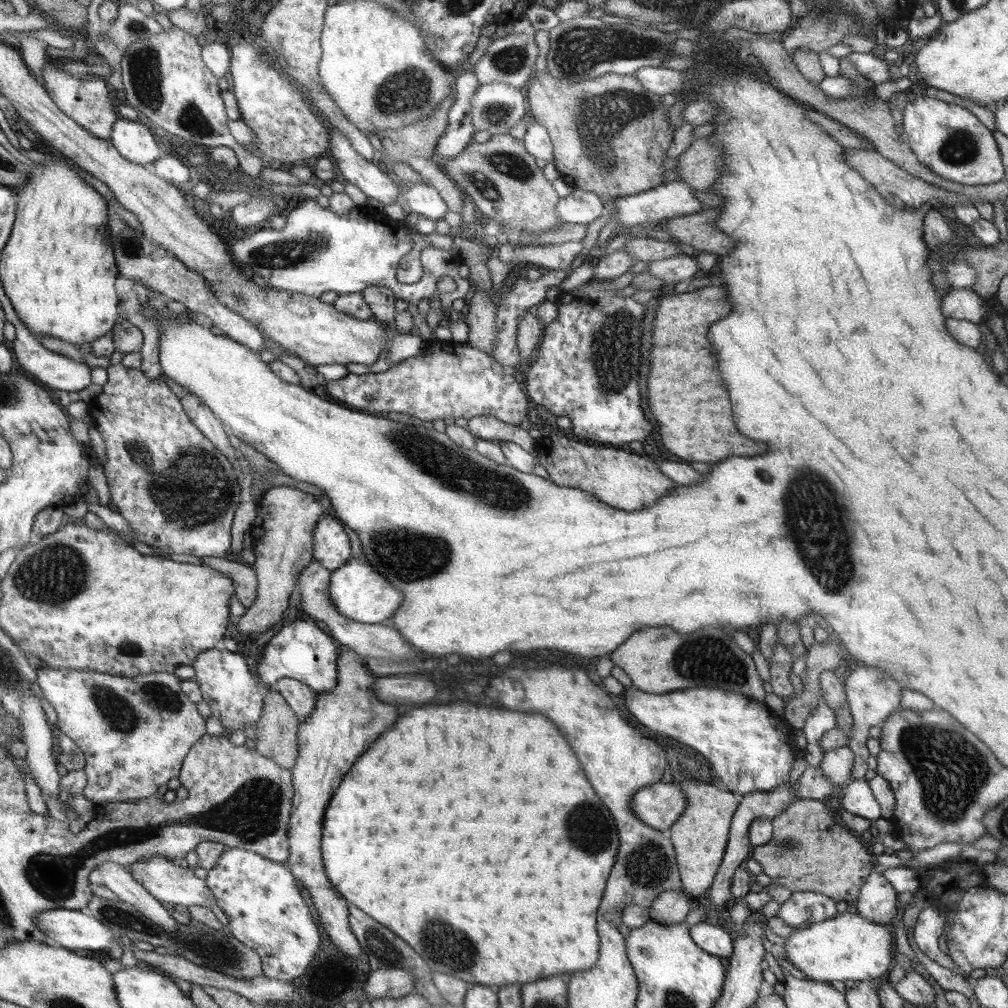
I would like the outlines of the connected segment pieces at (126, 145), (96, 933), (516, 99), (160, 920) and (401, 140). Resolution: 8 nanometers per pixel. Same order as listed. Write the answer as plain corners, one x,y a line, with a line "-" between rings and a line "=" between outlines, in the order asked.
118,120
114,124
112,142
130,163
151,167
160,158
160,144
142,122
=
52,909
39,912
34,921
45,931
50,943
75,950
107,949
115,933
90,913
=
500,82
479,85
470,100
470,119
472,119
475,131
488,131
491,135
510,133
510,129
529,115
528,111
525,89
514,88
510,84
=
115,862
100,863
90,872
90,882
112,890
121,901
130,903
138,912
155,922
157,927
170,932
174,939
178,922
159,900
131,877
126,866
=
454,98
447,99
437,111
418,123
380,132
378,136
383,142
383,147
388,150
390,160
405,163
405,150
424,159
434,160
435,146
448,127
448,114
454,101

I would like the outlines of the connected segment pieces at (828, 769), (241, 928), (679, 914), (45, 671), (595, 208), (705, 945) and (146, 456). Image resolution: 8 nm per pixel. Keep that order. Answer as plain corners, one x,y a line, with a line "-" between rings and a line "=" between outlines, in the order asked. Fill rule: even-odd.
847,746
830,749
824,753
819,764
822,774
835,786
844,787
851,781
852,769
855,763
855,754
=
227,847
216,864
207,871
206,884
212,889
213,896
216,896
216,906
227,916
227,927
234,938
260,955
263,974
284,982
293,982
300,974
304,974
320,948
320,930
310,912
312,908
306,906
306,898
298,890
300,880
293,875
292,869
251,849
=
664,891
653,900
649,908
652,920
668,926
682,923
691,911
695,900
684,891
=
49,665
46,668
36,669
36,684
40,686
44,698
50,701
58,715
58,723
55,725
56,731
63,732
80,747
85,756
84,770
87,776
87,785
83,795
94,804
99,805
102,802
126,802
134,799
145,799
155,796
158,786
166,784
171,778
181,777
185,758
201,738
206,734
204,728
204,716
198,714
196,703
191,700
189,695
181,688
181,679
171,672
142,673
134,678
111,675
110,673
94,672
91,670
74,669
55,669
=
579,189
562,197
556,211
566,223
588,226
605,213
605,202
594,192
=
702,921
689,926
689,933
697,945
712,956
728,958
732,954
734,939
719,925
=
118,363
117,365
108,365
106,367
108,373
108,382
104,386
97,390
93,390
89,397
96,399
96,406
100,410
108,410
112,414
94,414
90,413
92,418
92,425
100,432
104,439
104,446
106,446
105,456
106,462
102,465
104,474
107,478
107,484
110,492
110,503
114,504
118,508
120,516
128,522
130,528
136,533
135,536
148,544
154,549
159,549
160,552
172,554
191,554
202,558
203,556
214,556
224,558
226,556
226,550
230,548
230,526
232,526
232,516
240,504
240,483
237,480
238,473
233,467
232,461
228,456
224,456
220,449
205,436
205,433
201,431
190,420
188,412
184,412
183,404
181,400
176,397
174,392
167,386
164,378
157,380
150,380
146,377
146,374
140,369
126,368
125,365

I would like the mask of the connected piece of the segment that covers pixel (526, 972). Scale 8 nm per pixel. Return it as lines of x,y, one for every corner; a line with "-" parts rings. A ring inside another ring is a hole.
474,704
422,706
422,708
408,710
408,714
404,714
402,720
398,720
398,724
394,724
394,728
390,732
386,732
386,736
378,738
378,744
374,742
374,748
370,748
370,752
366,752
366,756
362,756
362,760
358,760
358,764
353,764
353,767
349,770
350,776
345,776
346,780
342,779
342,788
338,788
338,792
334,791
332,802
329,803
328,810
325,811
321,848
324,852
326,873
328,873
333,887
349,901
349,904
357,906
362,912
366,912
368,916
376,916
376,920
380,924
386,924
386,928
390,928
392,932
398,932
398,936
402,936
402,940
410,944
416,952
422,952
422,957
428,962
432,973
448,974
467,982
469,985
476,984
497,989
509,984
523,985
550,976
589,971
592,967
597,966
596,960
600,958
600,935
599,932
596,932
596,910
598,910
600,900
602,900
606,878
610,876
610,870
612,870
612,866
616,862
618,836
616,836
614,820
612,820
608,808
598,798
597,791
595,789
592,790
593,785
588,784
588,780
586,780
588,777
574,754
576,753
573,751
569,741
566,742
564,740
560,730
546,716
540,716
540,714
522,714
522,712
510,712
510,710
486,708
486,706
474,706

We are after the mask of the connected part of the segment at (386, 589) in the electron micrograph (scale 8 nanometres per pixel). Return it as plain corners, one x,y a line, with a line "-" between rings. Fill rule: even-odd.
355,557
354,560
350,560
350,564
332,571
330,599
338,613
352,621
364,625
387,624
400,610
406,596
398,586
380,576
376,570
372,570
372,566
369,562

